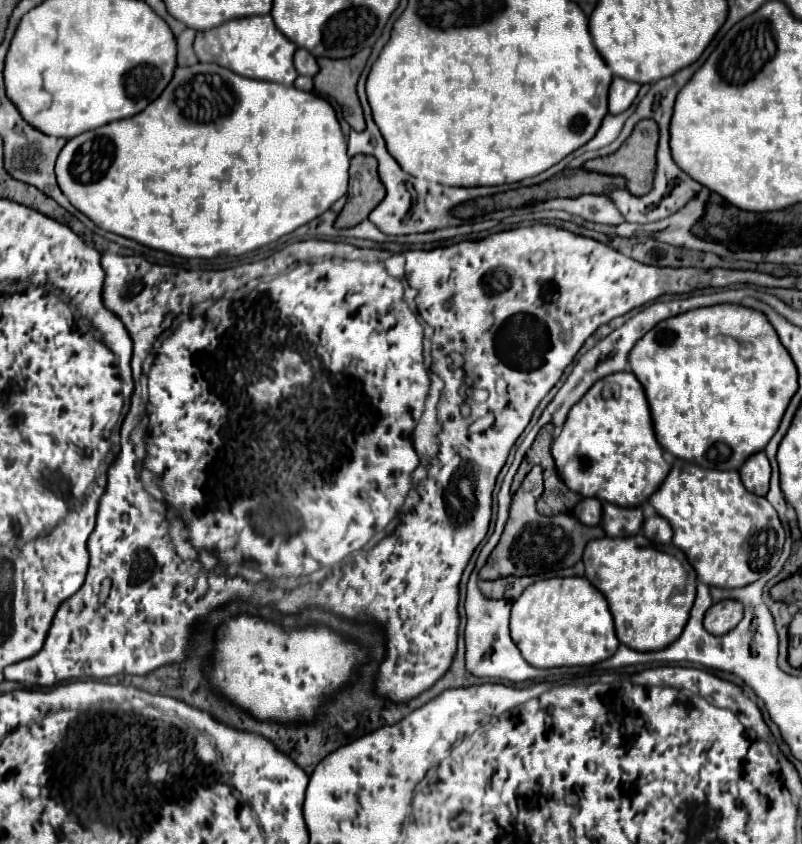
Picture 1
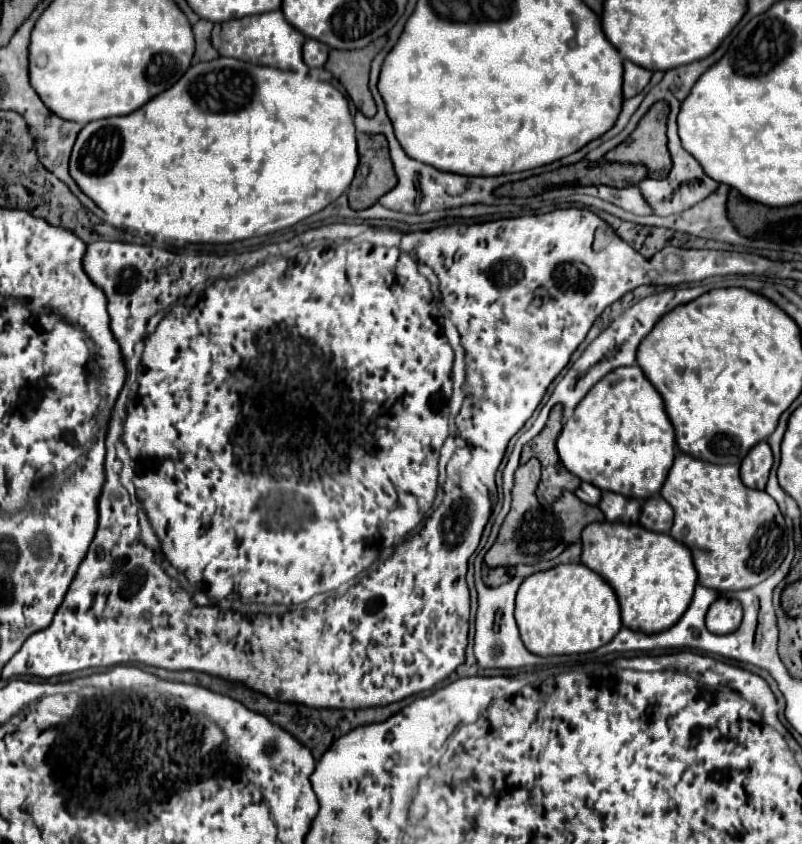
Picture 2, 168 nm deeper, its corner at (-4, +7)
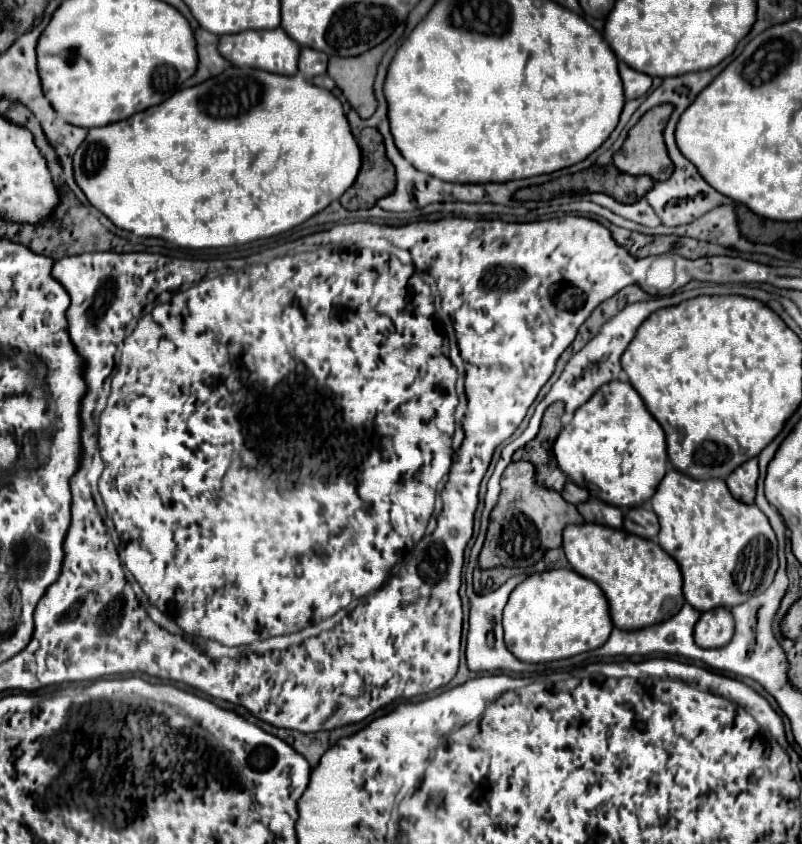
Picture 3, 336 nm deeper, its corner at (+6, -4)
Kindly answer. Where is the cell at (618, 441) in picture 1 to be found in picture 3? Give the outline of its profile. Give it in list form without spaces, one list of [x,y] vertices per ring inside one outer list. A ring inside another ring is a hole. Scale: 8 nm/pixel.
[[[622,380],[608,382],[586,404],[582,404],[576,410],[572,422],[566,428],[562,428],[562,432],[554,442],[554,458],[558,462],[558,468],[566,474],[570,482],[586,488],[592,498],[610,502],[612,506],[620,506],[620,508],[640,506],[646,500],[650,500],[660,480],[664,478],[666,466],[668,466],[662,426],[656,422],[654,416],[648,414],[648,408],[644,406],[642,398],[632,388],[632,384]]]

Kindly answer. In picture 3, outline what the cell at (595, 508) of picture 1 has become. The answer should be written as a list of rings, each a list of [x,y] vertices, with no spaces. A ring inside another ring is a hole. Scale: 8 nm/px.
[[[568,482],[562,490],[562,498],[566,498],[566,502],[570,502],[570,504],[580,504],[580,502],[588,500],[588,492],[584,488]]]

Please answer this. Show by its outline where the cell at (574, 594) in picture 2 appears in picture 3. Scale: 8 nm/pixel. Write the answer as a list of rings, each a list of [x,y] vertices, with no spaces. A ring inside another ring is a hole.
[[[570,568],[528,576],[512,590],[504,608],[504,642],[518,660],[530,664],[562,660],[596,650],[606,642],[612,628],[608,602],[600,586]]]

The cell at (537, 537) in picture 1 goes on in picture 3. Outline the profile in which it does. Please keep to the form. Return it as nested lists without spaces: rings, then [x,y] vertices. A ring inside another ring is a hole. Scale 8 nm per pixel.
[[[512,462],[502,474],[502,492],[492,510],[488,536],[482,546],[478,566],[482,570],[508,566],[530,568],[542,560],[550,548],[562,546],[562,532],[568,524],[582,524],[574,504],[568,504],[558,492],[546,490],[534,482],[534,466],[530,462]]]

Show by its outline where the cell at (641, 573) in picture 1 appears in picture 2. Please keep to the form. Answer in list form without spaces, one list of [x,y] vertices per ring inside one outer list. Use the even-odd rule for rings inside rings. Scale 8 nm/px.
[[[590,523],[582,531],[582,563],[604,577],[618,595],[622,625],[642,633],[658,633],[672,627],[688,609],[696,569],[688,547],[668,533],[654,533],[640,525]]]

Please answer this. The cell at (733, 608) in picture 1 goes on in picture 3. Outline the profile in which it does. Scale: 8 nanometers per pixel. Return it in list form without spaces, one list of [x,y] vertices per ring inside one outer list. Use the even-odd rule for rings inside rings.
[[[714,608],[702,612],[694,628],[694,640],[700,648],[726,646],[734,636],[734,618],[728,608]]]

